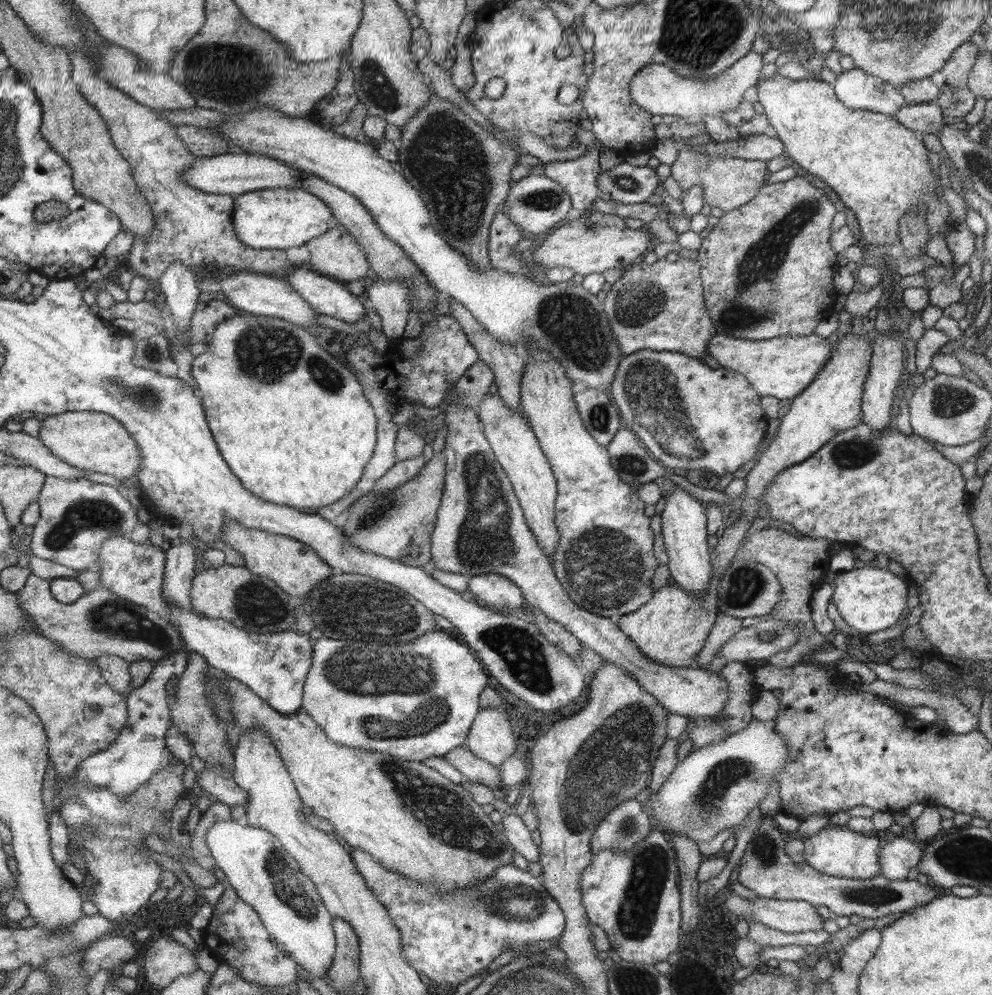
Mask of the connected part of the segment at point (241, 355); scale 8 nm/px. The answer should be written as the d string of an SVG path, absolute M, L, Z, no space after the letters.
M249 313L220 322L208 349L192 360L191 372L201 393L205 415L209 414L209 430L213 430L213 438L217 438L220 454L232 473L257 497L294 509L314 511L339 501L360 481L367 460L371 460L375 452L375 411L355 374L317 348L313 338L297 328L297 324Z

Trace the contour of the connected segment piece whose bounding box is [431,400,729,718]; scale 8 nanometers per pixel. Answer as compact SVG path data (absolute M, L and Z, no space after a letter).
M447 402L444 407L444 424L447 426L447 435L444 443L445 478L444 492L441 497L440 508L436 512L436 522L431 536L431 561L437 570L462 574L468 577L483 576L485 574L498 574L516 583L524 597L525 607L538 608L541 613L553 622L557 622L577 637L580 646L595 652L602 660L621 667L629 678L633 678L639 686L648 692L650 699L661 703L669 713L679 714L684 717L709 718L717 716L728 702L729 690L719 678L718 673L712 673L696 666L685 668L661 666L653 663L653 660L645 659L641 655L640 648L633 643L627 635L607 618L597 614L590 614L583 610L568 597L567 591L556 579L555 571L547 555L535 535L524 521L523 511L519 505L519 499L512 489L511 480L504 473L499 461L495 457L487 436L483 433L480 418L476 408L458 406L456 402Z

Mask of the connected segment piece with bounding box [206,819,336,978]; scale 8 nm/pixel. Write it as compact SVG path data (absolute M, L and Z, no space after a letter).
M224 820L213 822L207 830L206 843L215 859L215 868L219 877L226 880L236 891L244 903L247 903L260 917L265 930L272 935L273 940L283 946L283 952L296 962L297 969L305 969L315 977L327 978L329 966L335 954L335 936L332 930L333 917L328 913L323 900L320 899L312 879L300 870L300 865L281 846L280 839L263 829L249 826L244 821Z

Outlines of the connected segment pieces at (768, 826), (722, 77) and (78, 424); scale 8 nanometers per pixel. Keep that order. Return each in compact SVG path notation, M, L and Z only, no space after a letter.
M764 817L748 840L738 864L737 882L749 888L751 892L755 892L760 898L799 900L814 907L826 906L832 917L855 914L860 919L871 918L875 921L887 914L910 912L915 907L928 904L937 897L937 892L928 883L920 884L915 878L894 881L879 874L867 880L851 880L829 876L815 869L811 870L807 863L802 864L803 868L795 866L785 856L783 846L786 841L783 840L781 833L771 818Z
M749 51L739 61L716 76L701 80L682 77L669 67L655 63L644 65L632 76L629 92L635 104L644 111L659 116L713 116L721 117L724 112L737 108L743 99L743 92L758 82L764 66L763 54Z
M69 412L46 417L41 423L40 439L49 450L75 468L102 472L119 480L129 478L140 470L140 451L128 427L112 415L93 412Z

